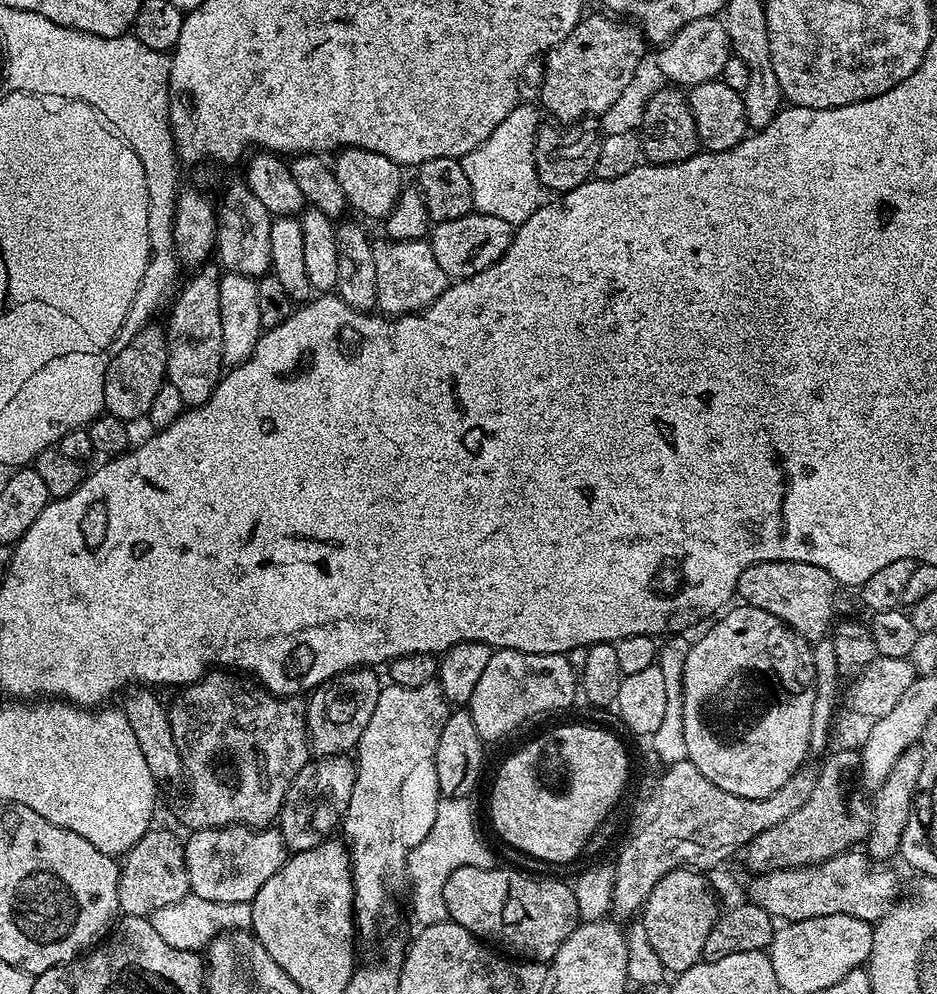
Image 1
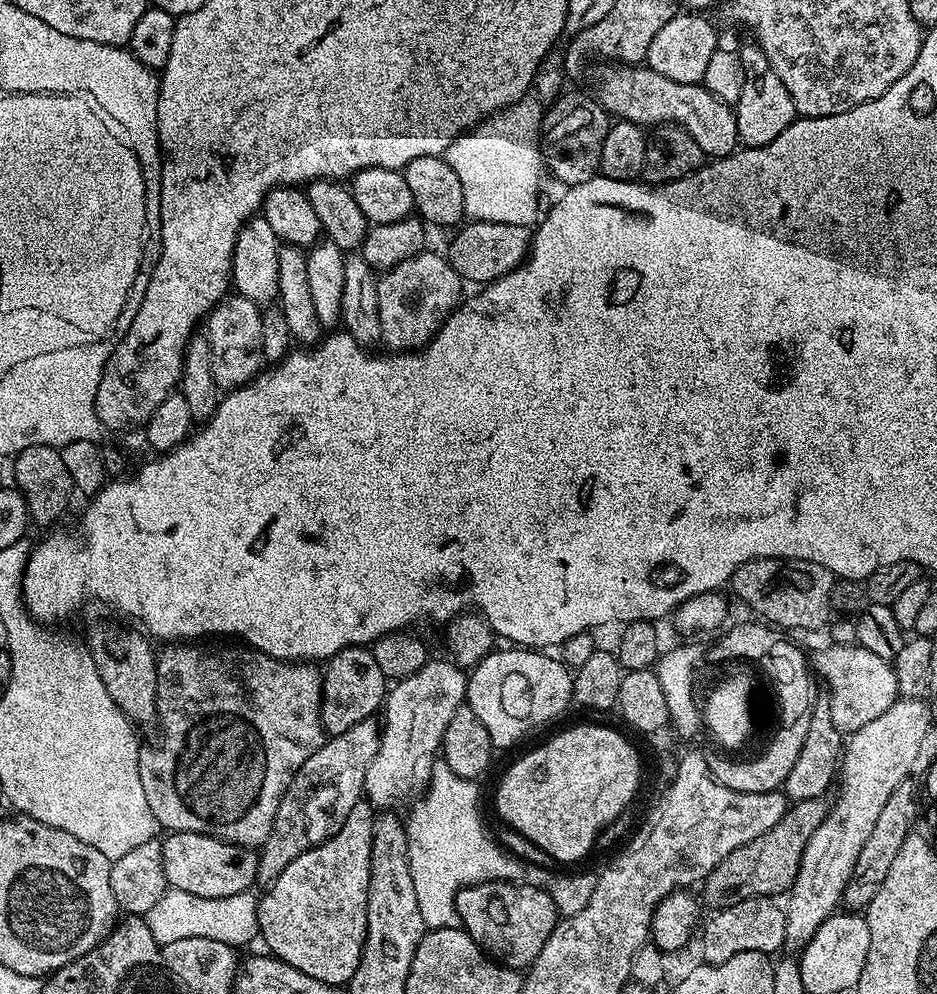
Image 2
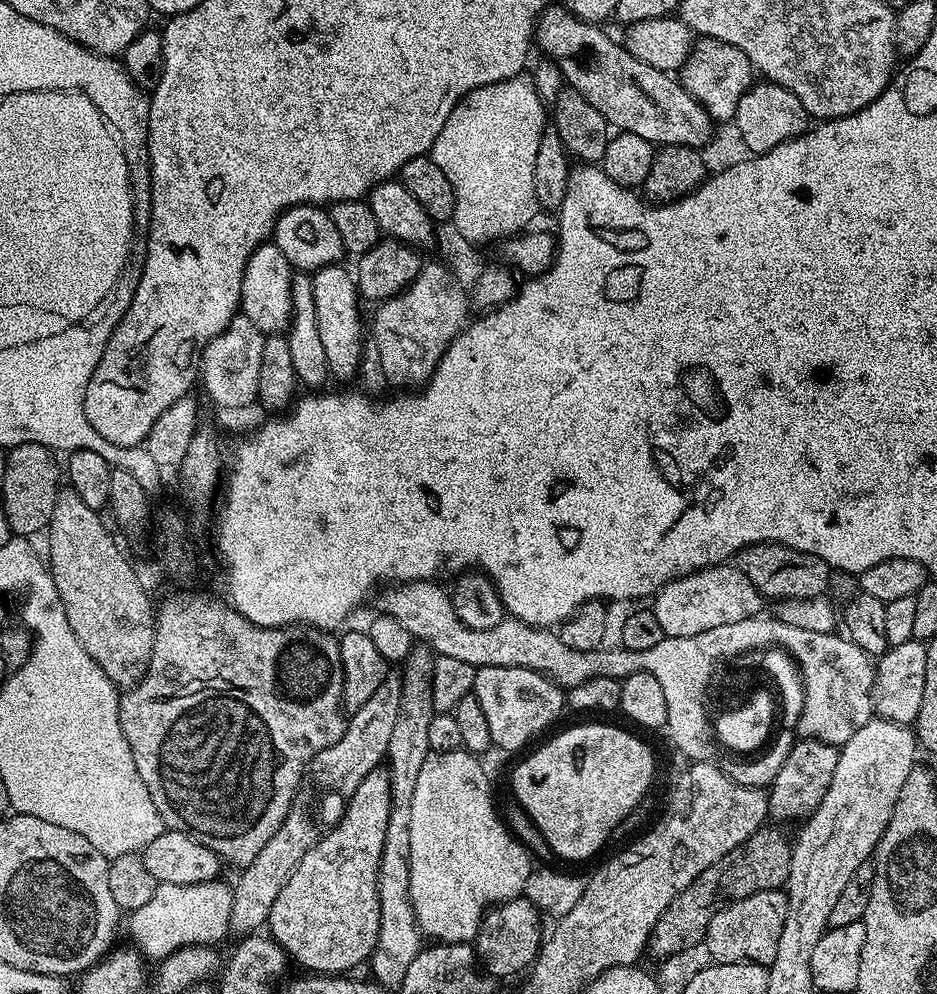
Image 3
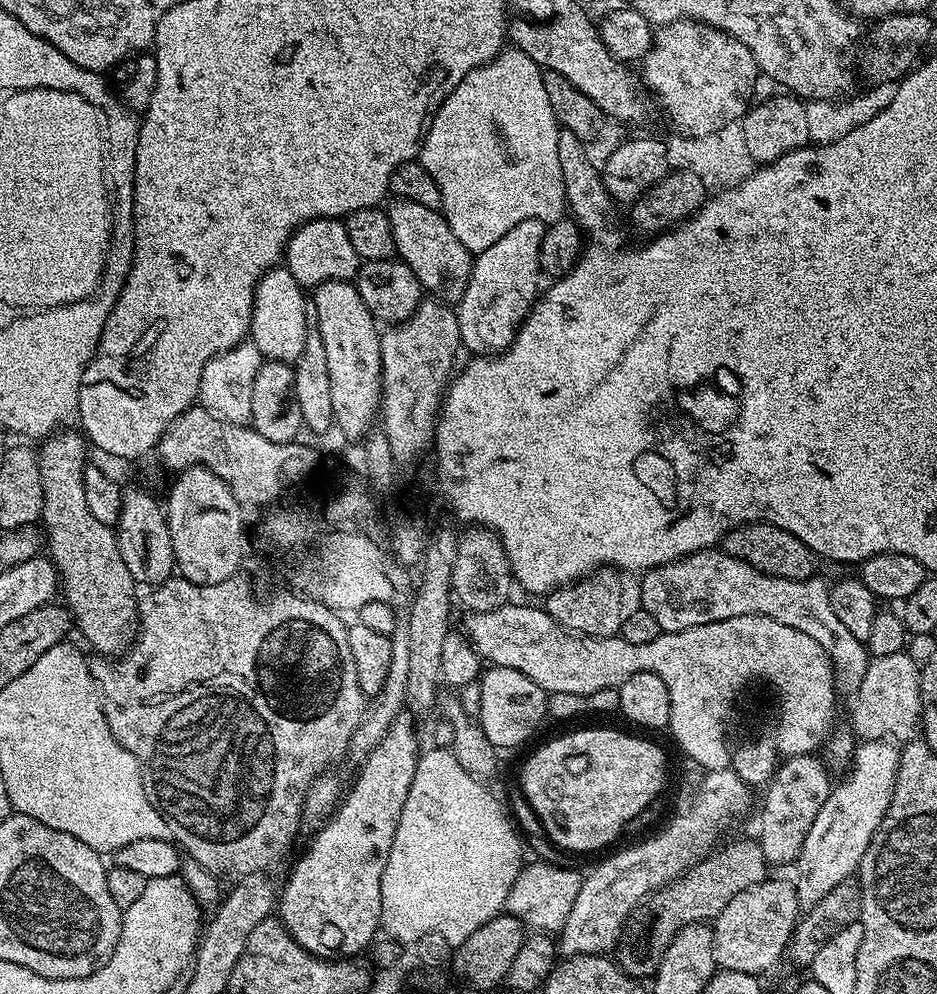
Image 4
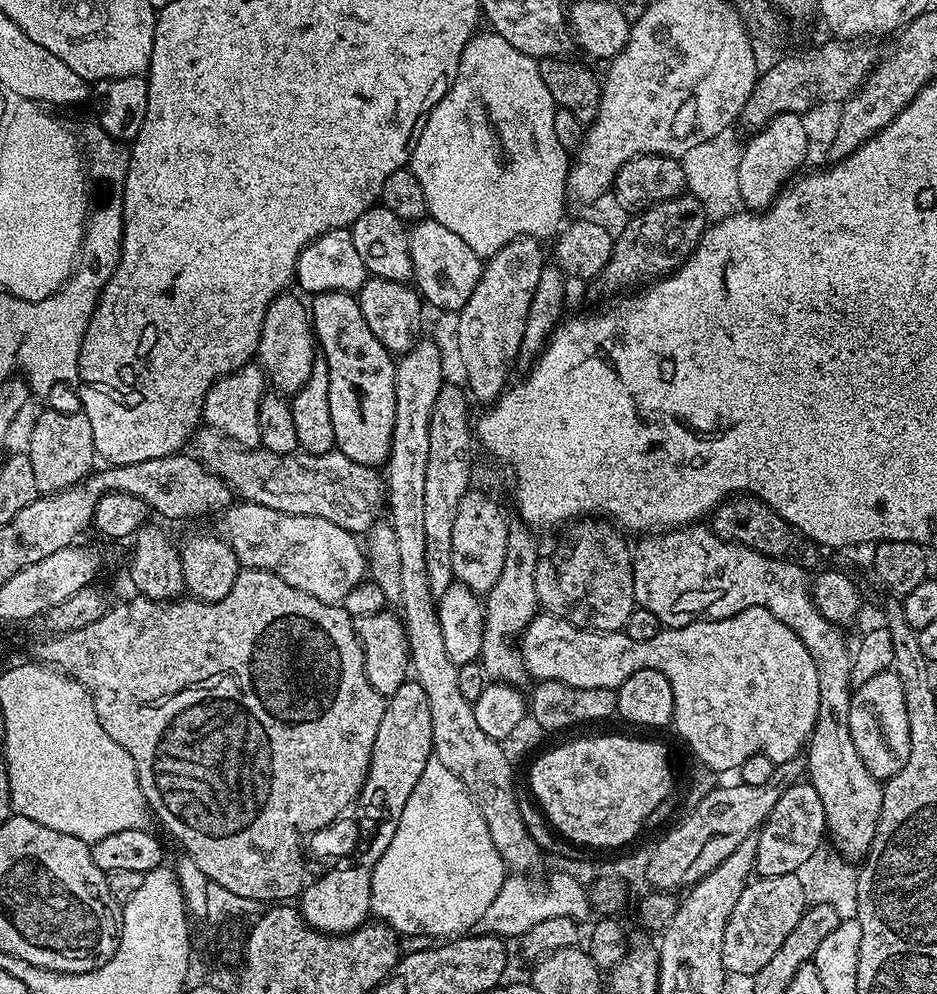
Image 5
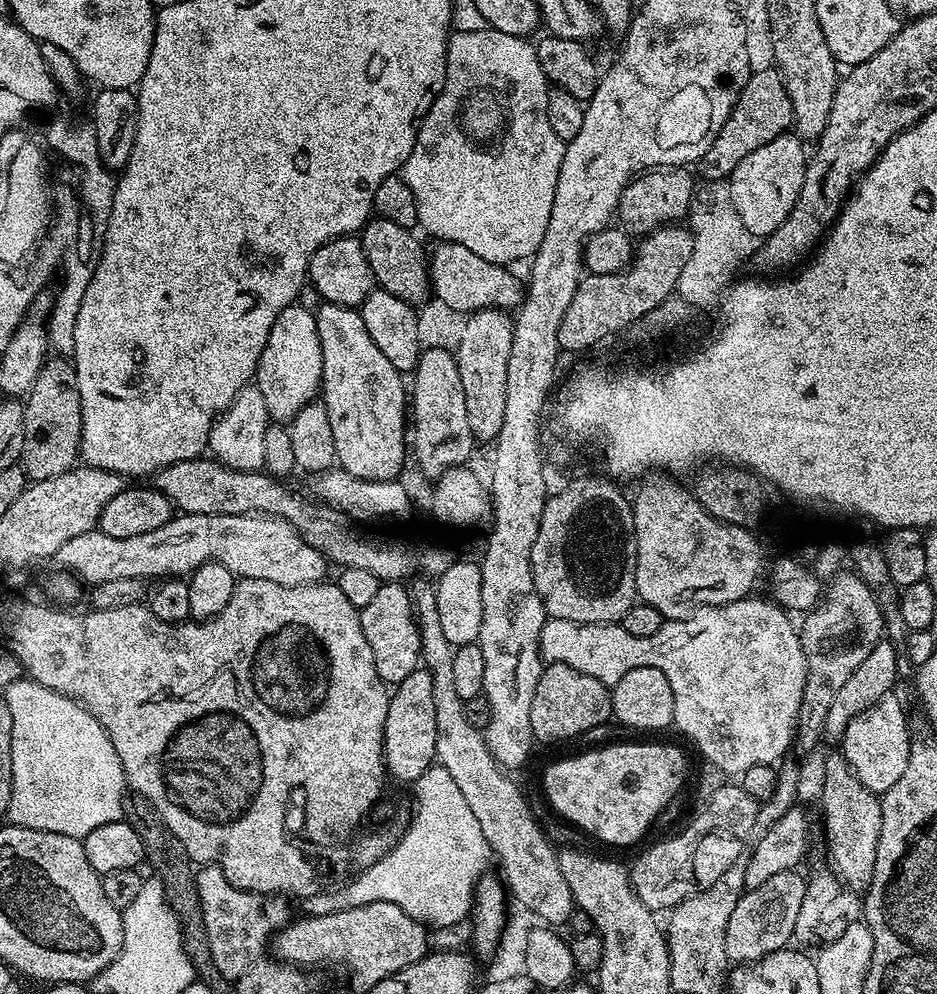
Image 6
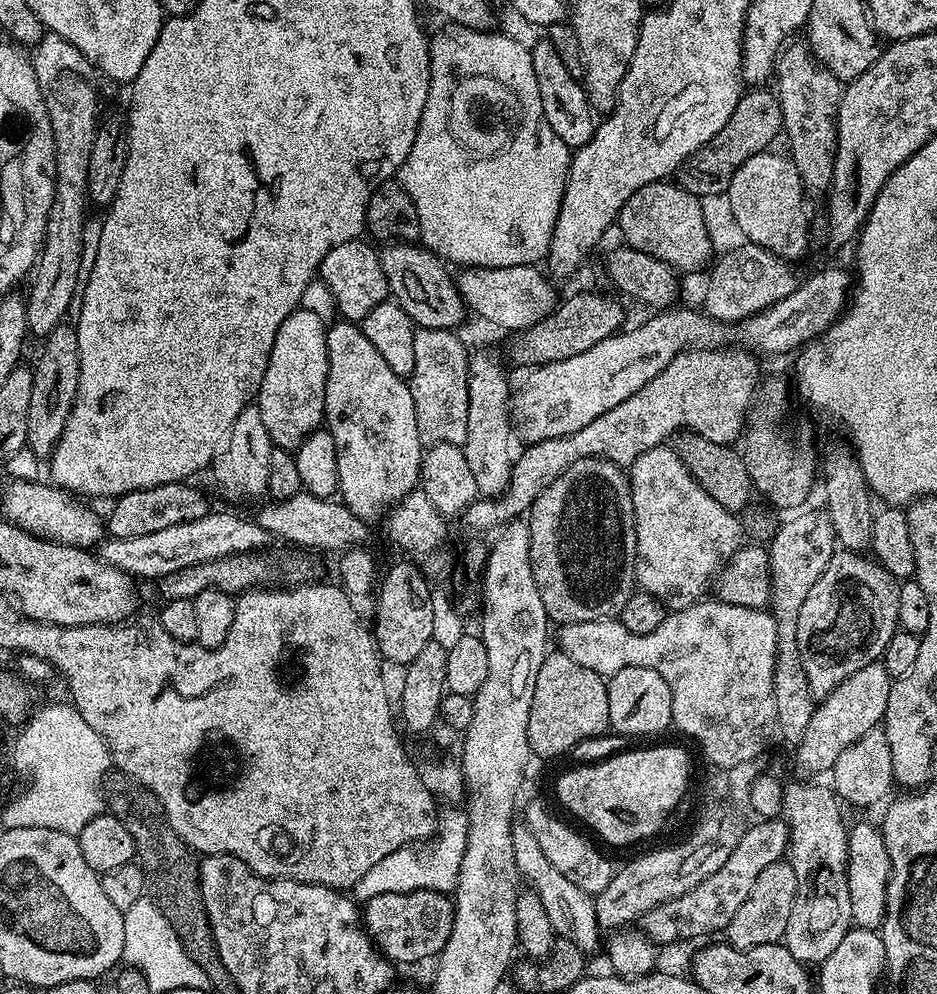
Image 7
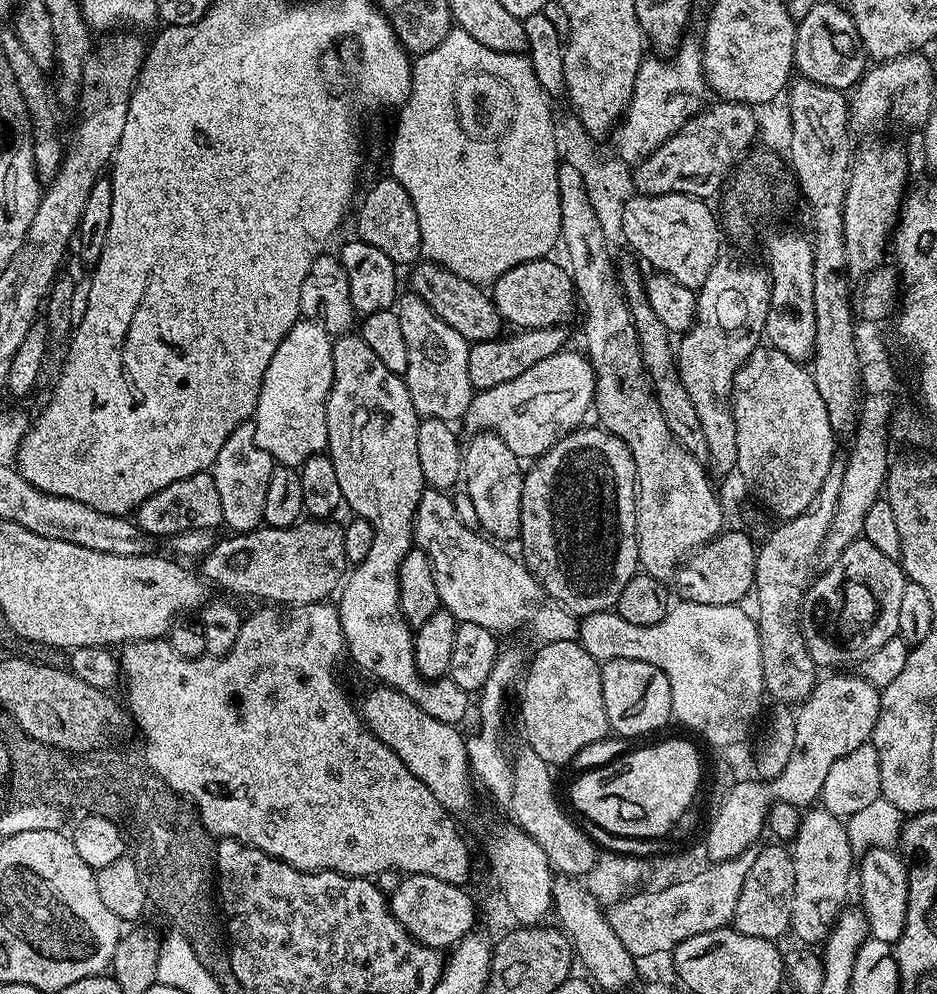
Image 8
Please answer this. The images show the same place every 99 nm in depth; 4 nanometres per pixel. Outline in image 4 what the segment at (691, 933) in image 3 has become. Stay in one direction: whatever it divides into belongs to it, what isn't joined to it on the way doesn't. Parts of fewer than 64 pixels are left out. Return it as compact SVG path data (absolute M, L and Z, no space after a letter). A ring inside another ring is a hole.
M732 840L725 848L717 847L715 851L699 860L696 865L689 868L677 880L672 880L665 888L659 888L653 892L646 901L648 916L644 910L637 910L628 917L624 931L620 933L620 943L614 949L614 959L623 972L628 976L637 978L655 977L658 966L674 938L688 924L699 924L701 922L715 921L717 914L734 898L734 894L742 894L742 890L750 890L758 882L769 879L770 866L762 854L759 843L752 840Z

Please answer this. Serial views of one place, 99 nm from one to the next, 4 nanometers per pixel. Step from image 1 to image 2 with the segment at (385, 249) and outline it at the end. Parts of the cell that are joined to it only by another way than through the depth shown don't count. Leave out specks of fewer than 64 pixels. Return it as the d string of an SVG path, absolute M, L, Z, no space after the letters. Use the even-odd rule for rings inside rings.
M431 250L420 252L414 258L406 258L392 268L381 271L377 282L378 319L381 322L382 344L388 347L385 349L399 354L414 352L428 345L435 338L438 329L448 320L448 315L460 307L462 297L465 295L464 288L466 288L465 281L461 280L459 274L454 270L447 255L440 253L439 256L438 253L431 252Z

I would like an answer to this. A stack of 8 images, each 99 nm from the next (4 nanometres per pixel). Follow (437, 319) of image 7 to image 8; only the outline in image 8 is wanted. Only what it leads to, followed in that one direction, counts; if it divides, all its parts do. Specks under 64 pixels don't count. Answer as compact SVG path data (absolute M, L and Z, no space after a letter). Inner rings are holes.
M431 262L417 263L411 272L411 291L418 298L422 298L422 302L426 302L426 306L430 306L430 310L434 310L434 314L438 314L442 322L446 322L446 326L454 326L454 330L458 330L462 338L475 342L495 340L501 335L500 327L505 327L506 322L500 317L491 295L481 285L466 278L458 278L458 274Z

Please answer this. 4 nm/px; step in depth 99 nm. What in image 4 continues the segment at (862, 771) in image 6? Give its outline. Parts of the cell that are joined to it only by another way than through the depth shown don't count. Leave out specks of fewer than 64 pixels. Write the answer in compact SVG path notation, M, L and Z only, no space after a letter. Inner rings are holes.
M907 651L885 656L872 656L868 661L866 674L862 674L862 686L851 693L852 700L852 725L851 731L861 741L865 740L890 740L893 742L907 742L917 735L920 723L920 670L921 665L916 664Z

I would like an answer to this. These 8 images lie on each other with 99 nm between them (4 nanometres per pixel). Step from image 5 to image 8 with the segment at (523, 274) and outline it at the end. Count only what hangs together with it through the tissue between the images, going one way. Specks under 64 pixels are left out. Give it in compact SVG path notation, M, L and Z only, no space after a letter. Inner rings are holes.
M495 432L475 433L462 452L464 491L477 511L480 528L500 542L519 537L521 526L521 492L524 489L524 468L521 459Z

